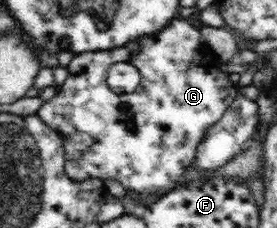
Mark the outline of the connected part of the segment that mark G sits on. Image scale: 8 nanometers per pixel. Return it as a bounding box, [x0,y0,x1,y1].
[40,17,237,193]

